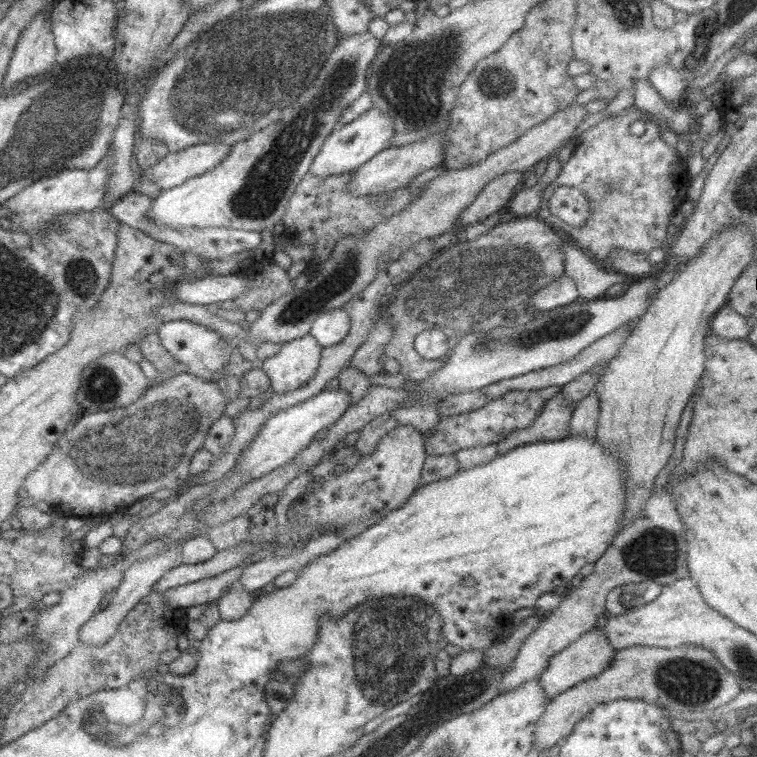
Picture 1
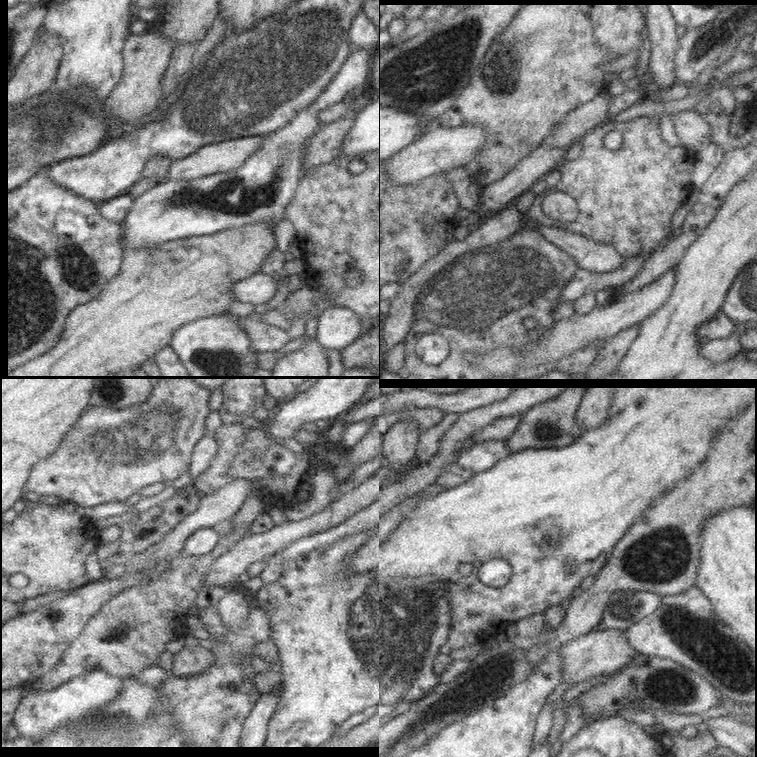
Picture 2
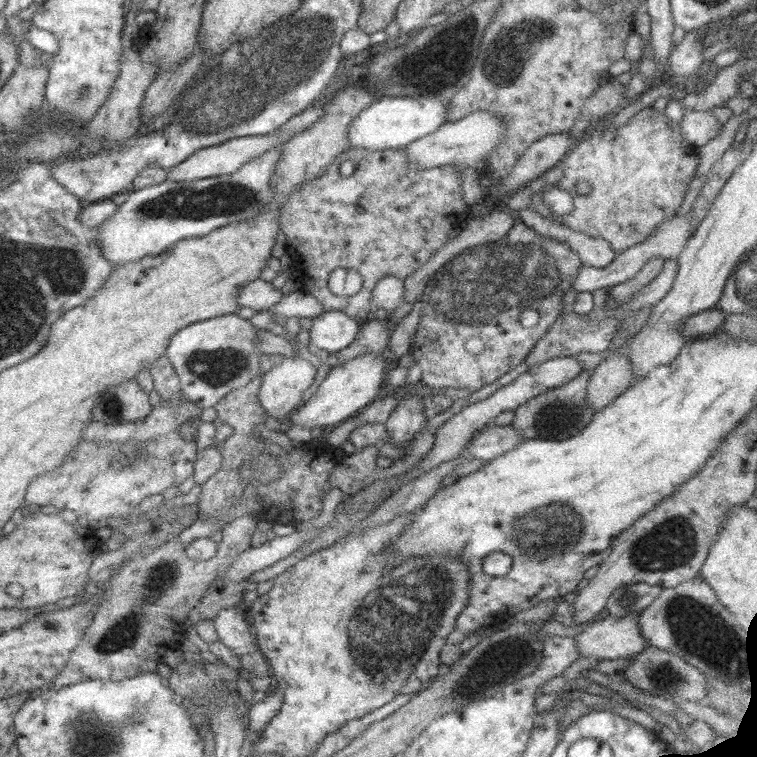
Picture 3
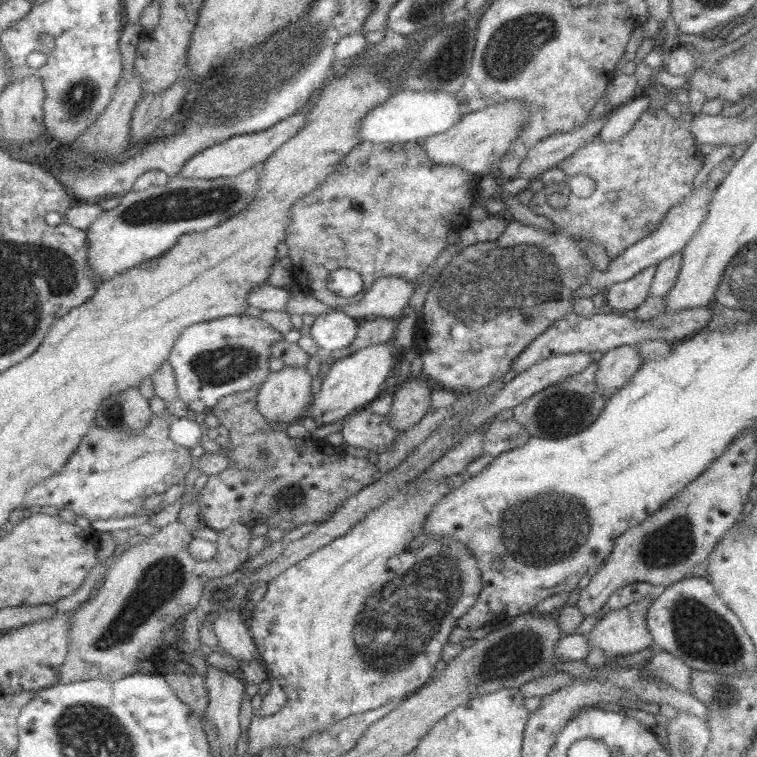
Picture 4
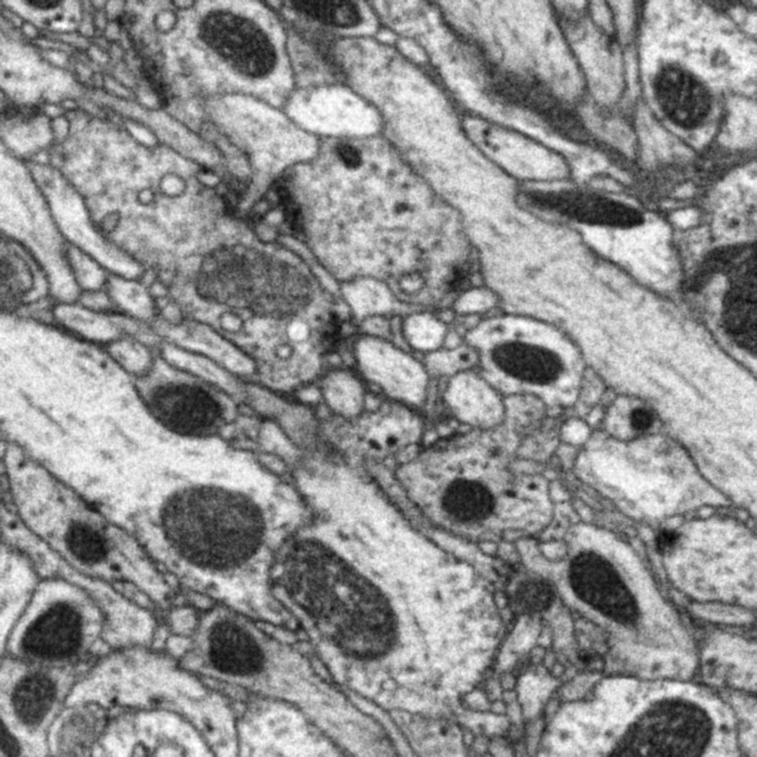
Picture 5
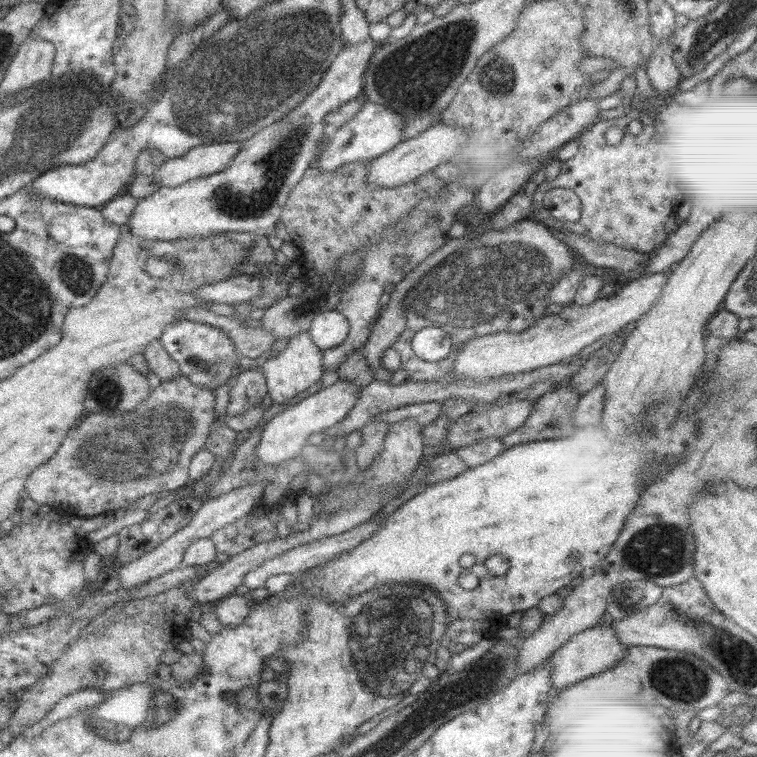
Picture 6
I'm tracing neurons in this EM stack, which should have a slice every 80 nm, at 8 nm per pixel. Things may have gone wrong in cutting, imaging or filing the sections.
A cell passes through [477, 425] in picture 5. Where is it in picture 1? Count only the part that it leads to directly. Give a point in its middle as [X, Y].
[296, 365]

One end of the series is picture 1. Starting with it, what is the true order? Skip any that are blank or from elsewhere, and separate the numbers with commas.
1, 6, 2, 3, 4, 5

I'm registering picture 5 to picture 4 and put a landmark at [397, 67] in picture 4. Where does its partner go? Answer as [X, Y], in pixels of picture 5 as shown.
[359, 67]

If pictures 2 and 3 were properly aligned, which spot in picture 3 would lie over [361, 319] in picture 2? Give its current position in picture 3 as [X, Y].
[354, 322]

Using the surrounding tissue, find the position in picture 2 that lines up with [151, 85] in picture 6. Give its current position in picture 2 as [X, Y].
[158, 82]

